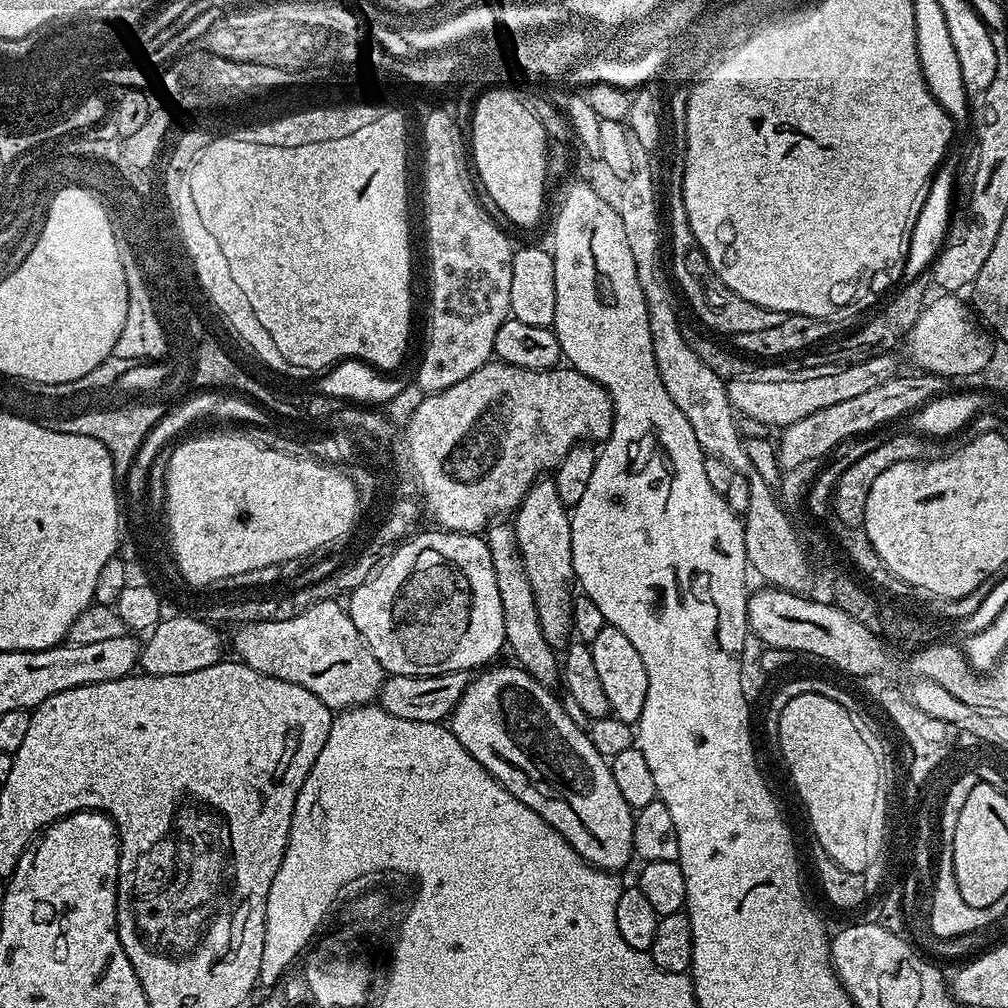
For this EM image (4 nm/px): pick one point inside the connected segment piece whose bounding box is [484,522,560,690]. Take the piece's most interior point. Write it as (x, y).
(523, 636)

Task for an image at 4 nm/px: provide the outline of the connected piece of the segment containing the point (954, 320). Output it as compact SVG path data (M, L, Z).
M940 294L937 297L937 300L932 298L925 303L920 317L908 331L906 345L909 358L917 364L917 369L947 378L963 378L982 370L993 354L993 337L982 327L973 309L960 301L959 295Z

